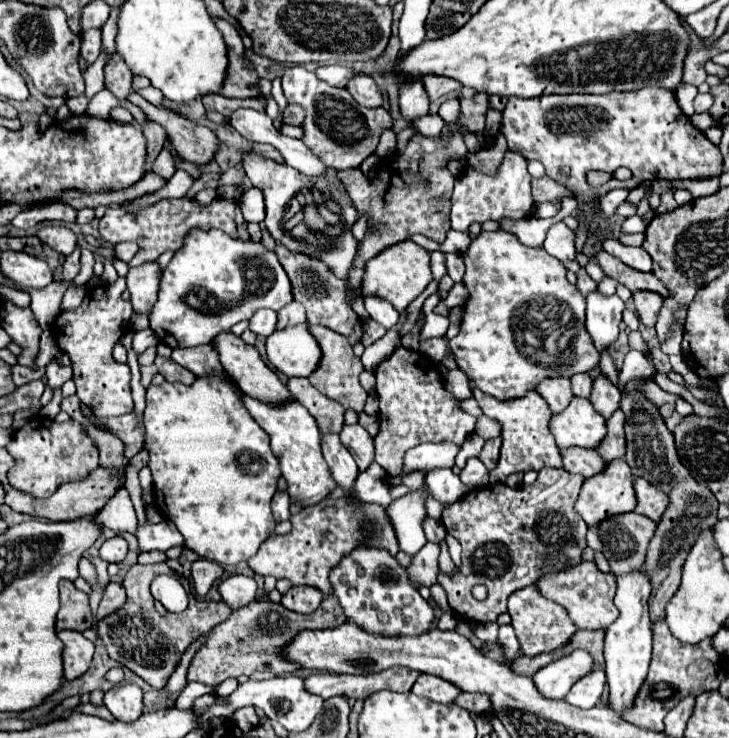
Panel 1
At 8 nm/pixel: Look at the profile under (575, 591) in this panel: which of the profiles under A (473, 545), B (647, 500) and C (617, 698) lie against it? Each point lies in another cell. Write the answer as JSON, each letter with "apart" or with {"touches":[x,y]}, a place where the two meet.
{"A":{"touches":[558,571]},"B":"apart","C":{"touches":[615,604]}}

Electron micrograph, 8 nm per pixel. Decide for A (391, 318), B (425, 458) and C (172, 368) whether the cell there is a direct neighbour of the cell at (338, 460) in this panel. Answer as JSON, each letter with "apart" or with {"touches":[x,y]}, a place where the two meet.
{"A":"apart","B":"apart","C":"apart"}

